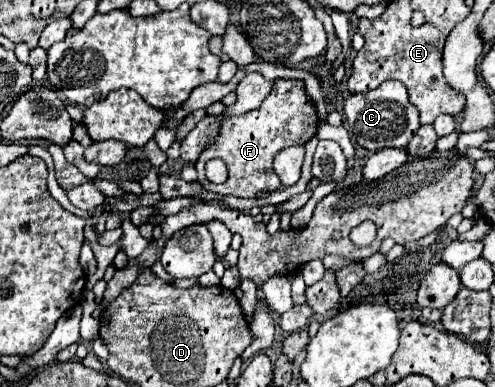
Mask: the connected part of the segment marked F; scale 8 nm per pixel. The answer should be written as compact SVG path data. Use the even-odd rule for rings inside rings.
M276 80L270 96L262 102L260 108L244 114L232 116L222 122L218 140L208 146L196 164L198 180L204 190L238 196L238 198L254 198L258 192L272 192L281 185L281 182L272 168L272 160L276 152L290 146L304 146L318 130L318 116L314 102L310 100L304 82L300 80ZM212 158L222 158L228 166L228 180L224 184L212 184L206 174L204 166Z

